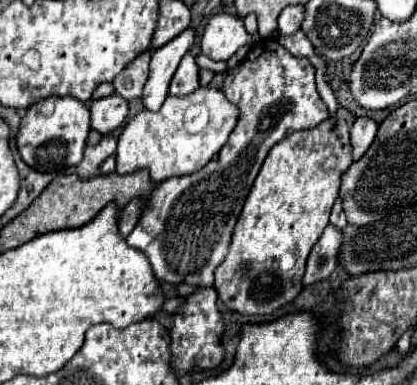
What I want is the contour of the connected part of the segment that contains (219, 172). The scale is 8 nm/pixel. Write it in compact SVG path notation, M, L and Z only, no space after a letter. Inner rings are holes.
M276 37L256 41L246 59L228 71L222 91L240 109L228 143L200 171L158 183L140 221L126 237L134 249L146 253L158 281L212 287L214 271L230 251L234 225L270 147L286 135L312 129L330 117L316 89L314 73L308 57L294 57Z

